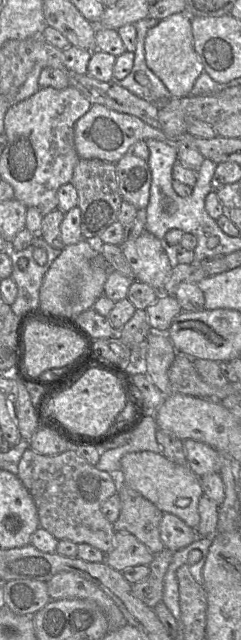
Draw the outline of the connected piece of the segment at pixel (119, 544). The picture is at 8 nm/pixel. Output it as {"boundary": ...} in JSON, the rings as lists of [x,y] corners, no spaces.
{"boundary":[[[122,531],[115,532],[113,548],[105,554],[105,562],[120,572],[136,565],[149,565],[154,558],[146,545],[131,533]]]}

